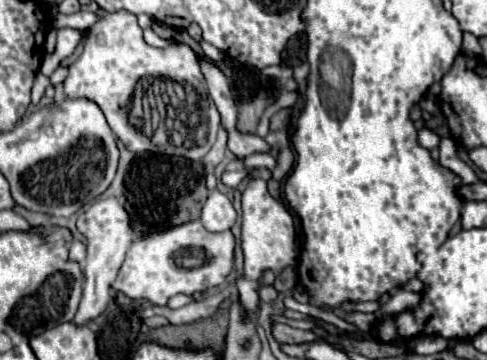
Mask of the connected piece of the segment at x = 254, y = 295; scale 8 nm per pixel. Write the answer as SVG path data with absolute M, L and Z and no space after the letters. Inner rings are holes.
M250 178L246 190L242 192L242 252L244 252L244 272L236 278L236 288L242 310L254 314L258 310L260 274L264 270L282 272L286 266L294 266L298 260L294 218L282 202L278 202L268 194L266 182L262 178Z

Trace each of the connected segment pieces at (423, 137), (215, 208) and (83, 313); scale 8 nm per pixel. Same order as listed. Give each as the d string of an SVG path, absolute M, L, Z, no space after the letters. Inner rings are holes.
M424 128L424 130L420 130L420 132L418 132L418 142L420 142L424 148L432 150L432 148L436 148L436 146L440 144L440 136L438 136L436 132L432 132L432 130Z
M214 190L210 192L202 208L200 222L208 232L224 232L224 230L230 230L232 224L236 222L236 210L224 194Z
M114 196L102 198L102 200L94 202L92 206L88 206L78 216L76 226L82 232L82 236L86 238L88 256L86 256L86 266L84 266L84 278L86 278L84 296L82 296L82 302L74 316L74 322L88 324L92 318L96 318L100 312L104 312L104 308L108 306L108 302L114 296L114 290L110 288L110 284L116 280L116 274L118 274L118 270L124 262L124 256L132 244L134 228L130 224L130 216L128 216L126 208Z

